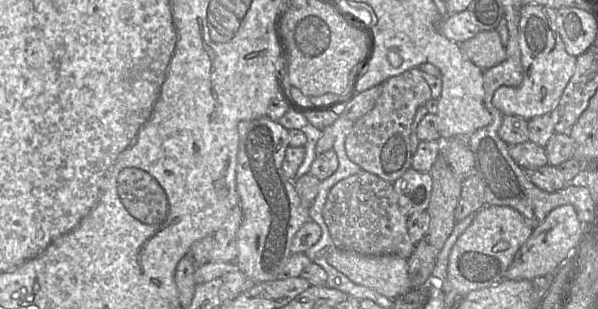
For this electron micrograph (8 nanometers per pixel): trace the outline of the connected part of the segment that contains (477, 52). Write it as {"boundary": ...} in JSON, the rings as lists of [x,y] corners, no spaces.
{"boundary":[[[496,30],[479,31],[460,47],[465,56],[483,71],[500,64],[506,57],[505,46]]]}

